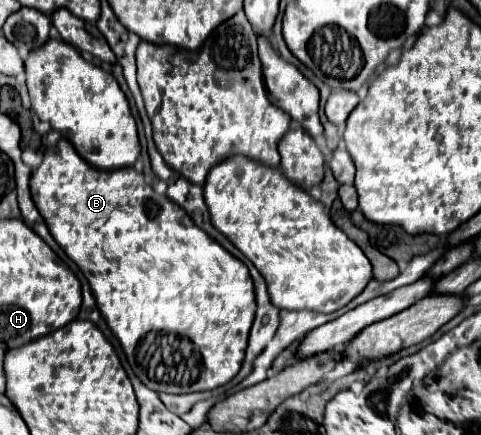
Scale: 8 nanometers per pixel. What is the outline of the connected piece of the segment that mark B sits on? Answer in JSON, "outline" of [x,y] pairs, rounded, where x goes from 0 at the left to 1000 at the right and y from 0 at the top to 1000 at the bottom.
{"outline":[[[125,317],[112,340],[100,340],[91,349],[87,377],[67,395],[67,405],[62,405],[62,441],[67,441],[67,460],[71,460],[75,478],[79,478],[79,487],[87,492],[87,501],[91,501],[104,538],[112,543],[112,552],[141,584],[141,593],[162,607],[170,630],[183,639],[187,662],[191,662],[195,685],[200,685],[200,699],[204,699],[216,736],[225,740],[229,759],[249,782],[249,791],[258,800],[258,814],[262,814],[279,860],[312,897],[349,901],[349,906],[391,906],[391,901],[441,897],[441,892],[466,887],[470,878],[478,878],[495,860],[495,851],[503,841],[503,828],[507,828],[516,763],[520,763],[520,749],[528,740],[528,717],[532,717],[532,703],[528,703],[528,653],[524,653],[524,639],[516,630],[516,616],[507,611],[507,602],[499,602],[478,579],[470,579],[449,552],[441,552],[424,529],[416,529],[366,464],[353,464],[345,451],[324,446],[316,437],[316,428],[304,423],[295,395],[283,395],[274,382],[270,386],[245,386],[245,391],[200,391],[200,382],[187,382],[154,345],[154,336],[137,317]]]}

